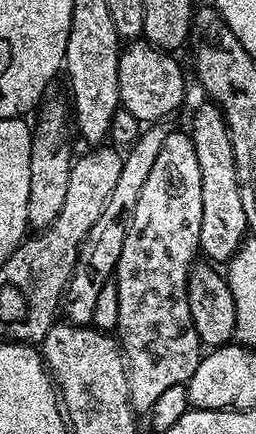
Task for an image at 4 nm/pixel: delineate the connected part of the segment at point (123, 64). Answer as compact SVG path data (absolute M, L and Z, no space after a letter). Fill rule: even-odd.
M129 41L121 48L119 57L119 97L121 106L137 118L142 125L152 125L168 120L172 111L181 107L185 99L185 75L167 51L144 41Z

